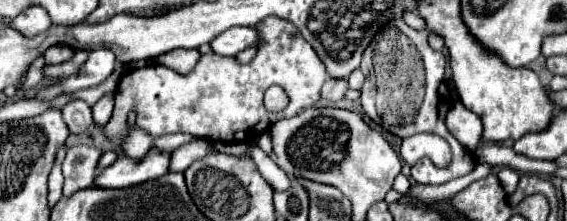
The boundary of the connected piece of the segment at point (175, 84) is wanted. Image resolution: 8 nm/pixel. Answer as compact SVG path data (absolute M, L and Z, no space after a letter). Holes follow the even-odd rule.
M276 16L266 17L255 30L259 32L259 48L249 64L241 64L235 56L203 54L197 66L185 76L161 64L127 70L115 90L115 110L105 132L121 134L121 126L125 126L129 112L135 112L137 126L153 136L185 132L195 138L243 142L261 136L283 118L293 118L301 110L313 108L329 74L309 42L289 20ZM273 84L281 86L291 100L281 116L271 116L263 106L263 94Z

